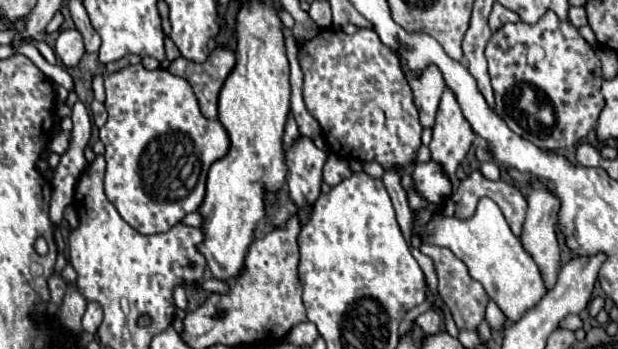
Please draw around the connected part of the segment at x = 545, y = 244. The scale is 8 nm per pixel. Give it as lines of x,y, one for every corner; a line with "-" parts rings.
531,186
531,194
527,198
529,202
529,210
527,210
527,218
523,222
523,232
519,236
523,248
527,250
527,254
535,260
545,288
551,290
555,286
557,280
557,272
561,266
561,256
559,256
559,244
557,244
557,234
555,234
555,214
559,212
559,200
549,192
543,190
543,186

